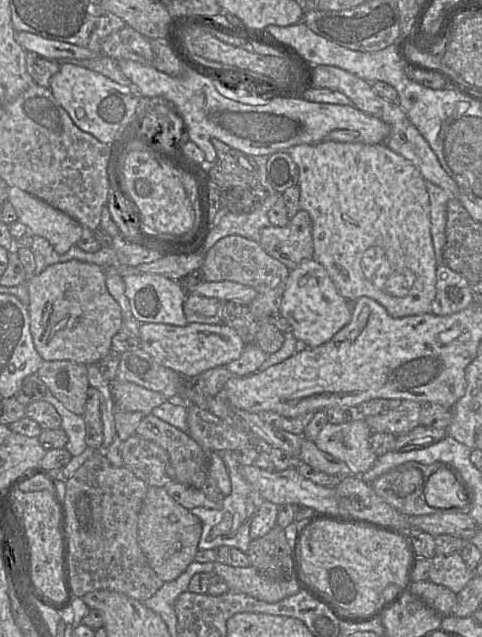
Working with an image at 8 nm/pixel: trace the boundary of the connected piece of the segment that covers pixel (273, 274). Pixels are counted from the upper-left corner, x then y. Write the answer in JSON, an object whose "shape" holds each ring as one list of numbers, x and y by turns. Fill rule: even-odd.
{"shape":[[229,235,217,241,206,252,201,269,208,282,233,281,254,288,257,295,249,307,261,322,265,322,271,314,280,310,290,273,290,269,268,255,259,243,239,235]]}

